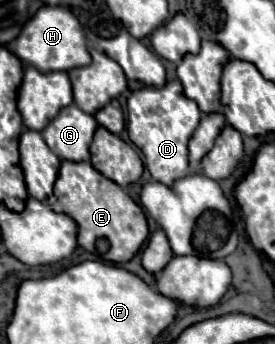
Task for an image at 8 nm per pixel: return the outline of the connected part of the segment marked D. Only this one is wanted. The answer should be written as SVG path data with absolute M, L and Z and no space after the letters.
M170 81L162 89L144 87L128 97L128 137L144 153L152 177L164 185L188 175L188 141L200 123L198 105L182 91L182 83Z

